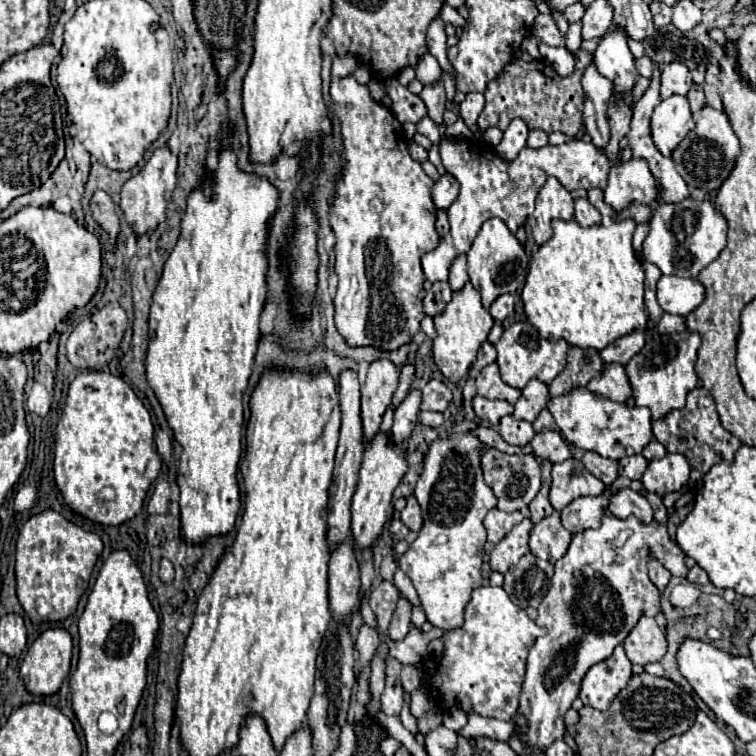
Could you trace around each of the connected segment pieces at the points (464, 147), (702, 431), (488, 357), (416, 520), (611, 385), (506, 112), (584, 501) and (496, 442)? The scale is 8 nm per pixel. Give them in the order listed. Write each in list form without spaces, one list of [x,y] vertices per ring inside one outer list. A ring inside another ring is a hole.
[[[426,116],[416,124],[416,130],[430,138],[432,142],[440,142],[440,156],[442,164],[448,174],[452,174],[460,182],[460,196],[458,200],[448,208],[450,218],[450,232],[440,240],[436,250],[424,254],[422,258],[422,270],[426,280],[448,280],[448,270],[452,258],[458,254],[464,254],[470,250],[472,240],[480,232],[480,226],[494,216],[500,216],[512,232],[518,230],[520,224],[526,222],[528,214],[534,210],[534,200],[538,190],[544,186],[548,176],[562,178],[562,186],[566,190],[576,188],[604,188],[608,182],[608,170],[610,162],[604,154],[596,150],[592,142],[584,140],[570,140],[562,146],[544,146],[544,148],[524,148],[520,156],[512,162],[502,160],[494,154],[494,148],[486,144],[484,140],[472,138],[472,140],[446,140],[440,138],[440,132],[436,124]]]
[[[696,388],[688,394],[686,406],[680,410],[674,410],[670,416],[656,420],[652,424],[652,432],[656,436],[656,440],[668,450],[668,452],[676,452],[676,454],[684,454],[690,462],[692,468],[696,468],[698,472],[706,474],[714,464],[726,460],[732,462],[736,450],[742,446],[742,442],[728,432],[726,428],[722,428],[720,420],[718,420],[718,412],[716,412],[716,404],[712,394],[706,388]]]
[[[484,342],[482,348],[478,350],[477,359],[472,368],[476,371],[480,371],[494,361],[496,361],[496,348],[494,348],[490,342]]]
[[[408,496],[408,504],[402,510],[402,522],[410,528],[410,530],[420,530],[422,528],[422,514],[420,514],[420,506],[416,502],[414,496]]]
[[[606,364],[602,374],[598,378],[592,378],[586,388],[604,398],[612,398],[614,402],[628,402],[632,396],[628,376],[620,364]]]
[[[582,48],[576,50],[576,72],[572,72],[570,76],[560,76],[542,60],[524,62],[516,58],[508,62],[504,72],[486,86],[484,92],[486,106],[478,118],[480,130],[486,130],[490,126],[506,130],[514,118],[522,118],[530,130],[544,130],[546,134],[558,130],[566,136],[576,136],[578,130],[582,128],[582,108],[586,98],[580,78],[590,64],[592,64],[592,52]],[[574,114],[576,118],[570,118]]]
[[[618,476],[616,482],[612,486],[608,486],[604,490],[602,496],[582,496],[582,498],[576,498],[574,502],[570,502],[562,512],[562,526],[576,534],[580,530],[586,530],[586,528],[598,528],[600,526],[600,518],[604,514],[604,506],[608,506],[608,498],[614,490],[618,488],[628,488],[630,486],[630,480],[624,478],[624,476]]]
[[[478,426],[478,428],[473,430],[472,433],[477,436],[482,442],[500,450],[500,452],[504,452],[510,455],[519,454],[521,452],[520,447],[506,443],[503,441],[502,437],[491,428]]]

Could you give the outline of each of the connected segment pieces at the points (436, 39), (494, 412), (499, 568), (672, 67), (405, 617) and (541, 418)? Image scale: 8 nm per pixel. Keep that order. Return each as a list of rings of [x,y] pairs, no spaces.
[[[434,18],[430,22],[430,28],[428,28],[428,34],[426,34],[426,42],[428,42],[428,50],[430,54],[438,60],[438,64],[450,72],[450,74],[456,74],[452,64],[448,62],[446,58],[446,32],[444,32],[444,22],[440,18]]]
[[[476,396],[474,398],[472,408],[474,408],[476,416],[480,418],[480,422],[492,424],[492,426],[496,426],[502,416],[512,414],[512,410],[514,410],[514,406],[510,402],[504,402],[504,400],[488,400],[488,398],[482,398],[482,396]]]
[[[524,518],[518,526],[514,526],[492,550],[490,554],[490,566],[492,570],[504,574],[508,568],[512,568],[524,554],[530,552],[528,548],[528,536],[532,530],[530,518]]]
[[[682,62],[664,64],[660,70],[660,98],[668,98],[672,94],[686,96],[692,86],[692,74]]]
[[[400,596],[398,598],[398,606],[396,606],[396,614],[388,626],[388,636],[392,640],[402,640],[408,630],[410,630],[410,612],[412,612],[412,604],[408,598]]]
[[[544,408],[540,414],[538,414],[538,418],[536,418],[536,422],[532,424],[534,426],[534,430],[536,432],[546,432],[546,430],[556,430],[556,420],[552,418],[552,414],[550,414],[550,410],[548,408]]]

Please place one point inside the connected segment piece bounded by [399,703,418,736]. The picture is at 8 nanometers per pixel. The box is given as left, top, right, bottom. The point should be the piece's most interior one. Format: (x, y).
(409, 722)

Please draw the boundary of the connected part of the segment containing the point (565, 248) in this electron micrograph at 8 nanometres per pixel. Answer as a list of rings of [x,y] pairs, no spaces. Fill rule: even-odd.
[[[552,220],[552,228],[554,236],[530,258],[530,272],[522,290],[526,318],[536,326],[538,334],[550,342],[558,342],[562,338],[578,348],[602,350],[614,340],[642,330],[648,322],[648,314],[644,308],[644,270],[636,262],[632,248],[636,222],[622,220],[582,228],[576,220]]]

